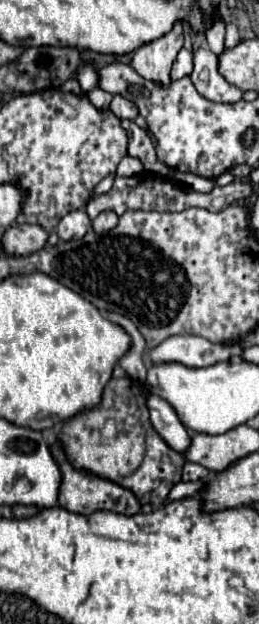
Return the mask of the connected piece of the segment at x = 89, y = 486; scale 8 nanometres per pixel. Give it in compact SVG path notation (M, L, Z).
M55 443L51 447L51 453L53 453L53 459L57 461L59 469L61 469L61 487L59 487L59 505L65 507L67 511L73 511L73 513L79 513L79 515L91 515L93 511L99 511L99 509L105 509L105 511L115 511L115 513L121 513L121 515L135 515L139 513L141 505L137 501L137 497L113 483L113 481L107 481L103 477L97 477L97 475L91 475L89 471L83 471L83 469L75 469L71 465L71 461L67 459L61 443Z

